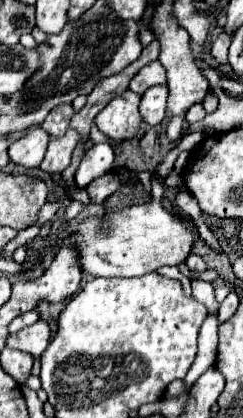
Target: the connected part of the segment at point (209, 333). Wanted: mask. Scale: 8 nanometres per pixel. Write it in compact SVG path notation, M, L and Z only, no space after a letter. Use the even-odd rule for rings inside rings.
M208 316L200 328L200 338L198 338L198 354L192 364L190 374L190 384L194 384L208 368L214 366L216 360L216 346L218 346L218 318Z

